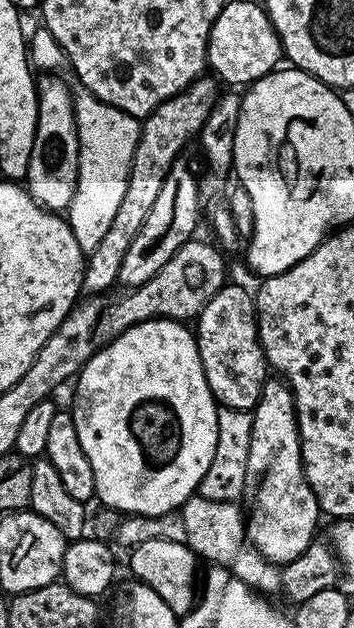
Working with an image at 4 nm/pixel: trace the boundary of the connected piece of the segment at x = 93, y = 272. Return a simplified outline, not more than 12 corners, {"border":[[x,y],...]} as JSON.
{"border":[[197,78],[141,119],[128,188],[84,262],[105,295],[182,149],[219,97]]}

